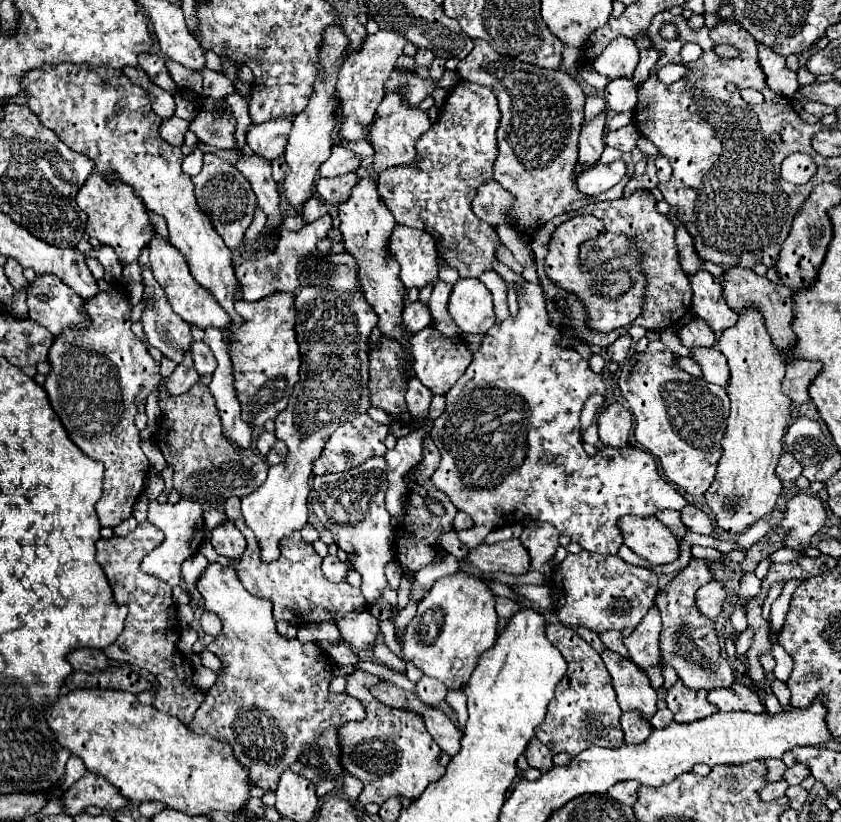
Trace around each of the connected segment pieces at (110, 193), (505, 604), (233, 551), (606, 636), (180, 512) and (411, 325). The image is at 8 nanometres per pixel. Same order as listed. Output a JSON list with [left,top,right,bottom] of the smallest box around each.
[[76,173,156,307],[496,597,520,619],[210,521,246,559],[600,631,628,657],[142,497,206,587],[402,301,432,333]]

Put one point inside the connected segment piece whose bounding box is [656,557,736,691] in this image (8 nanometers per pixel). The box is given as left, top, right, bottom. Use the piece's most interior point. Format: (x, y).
(689, 643)

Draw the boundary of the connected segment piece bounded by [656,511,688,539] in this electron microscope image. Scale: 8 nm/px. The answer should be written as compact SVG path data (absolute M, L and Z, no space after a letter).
M660 511L660 515L656 515L658 521L662 521L678 539L684 537L684 533L688 531L682 523L680 523L680 511Z

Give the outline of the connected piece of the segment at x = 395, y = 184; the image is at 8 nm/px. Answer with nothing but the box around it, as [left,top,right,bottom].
[378,81,500,277]

